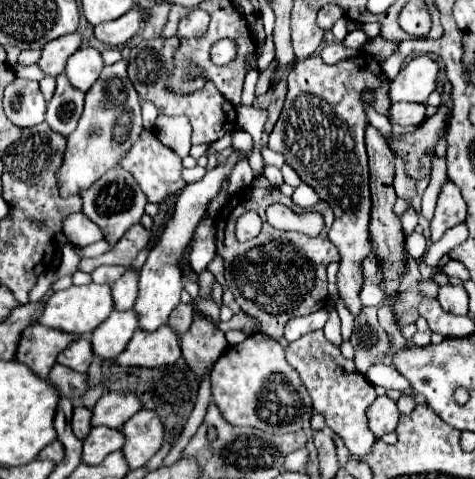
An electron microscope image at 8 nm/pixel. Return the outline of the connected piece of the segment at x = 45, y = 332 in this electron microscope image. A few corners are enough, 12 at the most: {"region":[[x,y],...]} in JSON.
{"region":[[35,323],[23,331],[17,361],[47,379],[57,355],[81,335]]}

